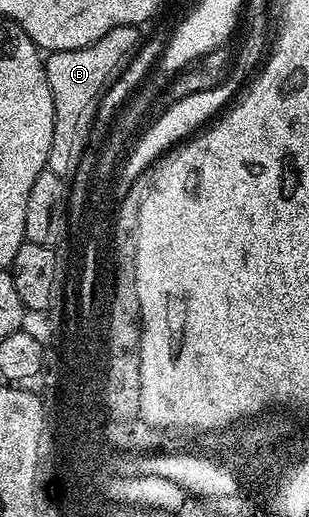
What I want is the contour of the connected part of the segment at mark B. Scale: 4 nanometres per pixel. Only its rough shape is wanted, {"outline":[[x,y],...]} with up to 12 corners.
{"outline":[[122,26],[45,58],[55,123],[47,169],[82,166],[107,90],[145,41]]}

